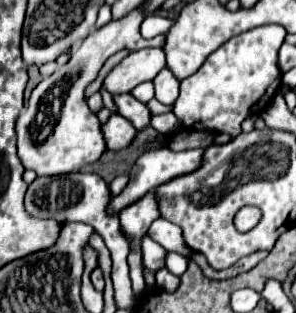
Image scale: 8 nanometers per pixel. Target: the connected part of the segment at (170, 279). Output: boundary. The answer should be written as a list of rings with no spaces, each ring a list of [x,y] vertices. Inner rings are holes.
[[[163,269],[163,271],[157,271],[157,287],[159,287],[159,289],[173,291],[177,285],[179,285],[179,277],[177,277],[177,275],[169,273],[167,269]]]

